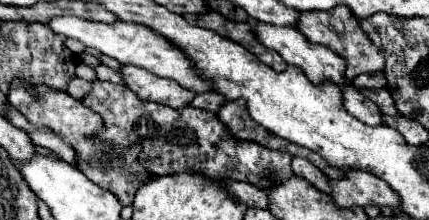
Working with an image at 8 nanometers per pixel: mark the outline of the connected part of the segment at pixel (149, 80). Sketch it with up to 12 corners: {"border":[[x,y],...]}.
{"border":[[143,68],[119,72],[141,100],[181,110],[195,92]]}

